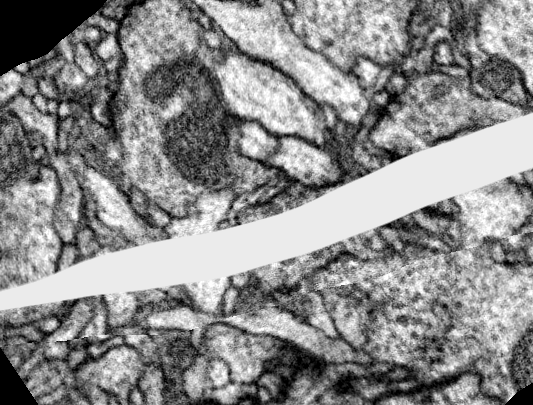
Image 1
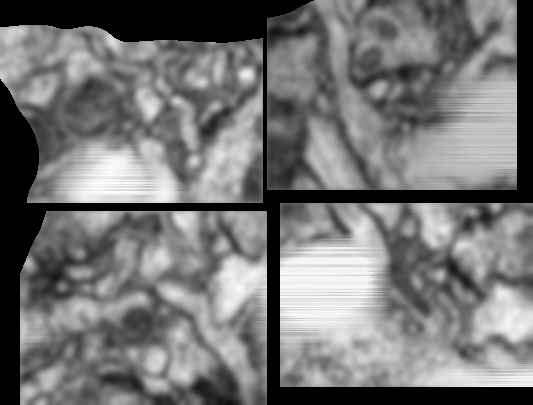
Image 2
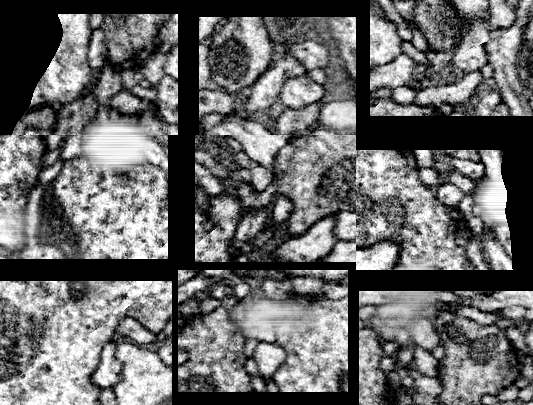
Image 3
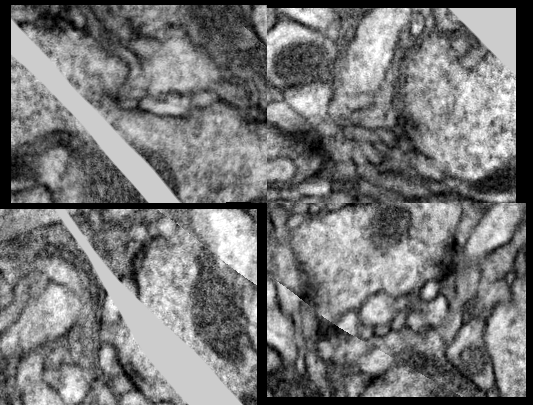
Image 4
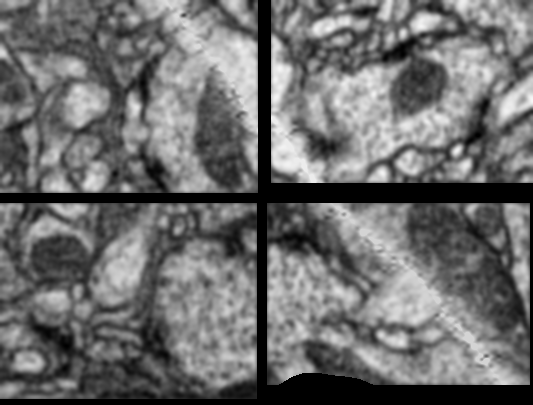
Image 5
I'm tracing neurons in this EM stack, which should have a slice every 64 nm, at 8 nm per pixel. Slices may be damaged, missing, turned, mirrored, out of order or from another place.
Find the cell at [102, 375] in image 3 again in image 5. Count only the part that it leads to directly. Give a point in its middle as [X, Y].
[398, 340]

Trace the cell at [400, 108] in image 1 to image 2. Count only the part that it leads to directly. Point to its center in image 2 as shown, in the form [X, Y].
[519, 247]

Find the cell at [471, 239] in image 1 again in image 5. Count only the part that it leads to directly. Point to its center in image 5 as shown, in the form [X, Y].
[402, 299]

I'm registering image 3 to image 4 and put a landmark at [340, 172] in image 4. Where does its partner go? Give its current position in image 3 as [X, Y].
[106, 80]

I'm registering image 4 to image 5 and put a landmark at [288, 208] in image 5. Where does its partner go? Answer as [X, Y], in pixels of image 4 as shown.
[286, 381]

